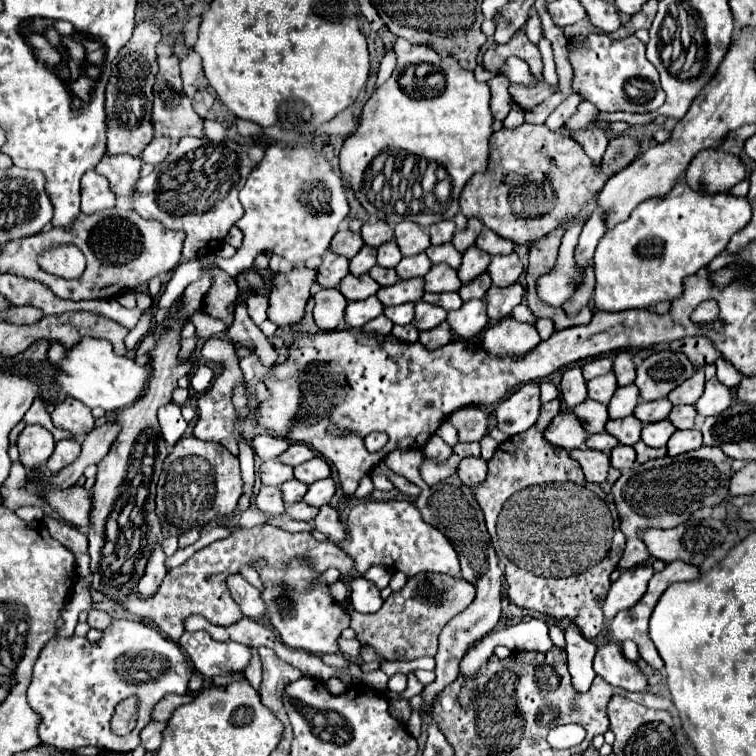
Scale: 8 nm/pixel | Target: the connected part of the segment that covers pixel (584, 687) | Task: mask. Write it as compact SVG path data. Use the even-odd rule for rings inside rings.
M577 626L569 628L565 632L565 652L569 660L569 672L571 672L571 684L577 692L587 692L593 678L597 676L593 670L593 656L595 656L595 644L589 642Z

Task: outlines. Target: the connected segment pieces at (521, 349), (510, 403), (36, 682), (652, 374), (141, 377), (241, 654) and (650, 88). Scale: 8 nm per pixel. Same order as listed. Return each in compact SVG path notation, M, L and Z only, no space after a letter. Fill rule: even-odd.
M513 318L499 320L485 330L483 348L499 358L505 356L525 356L541 342L535 326L517 322Z
M525 384L513 396L503 400L497 410L497 428L507 436L515 436L531 428L539 418L541 402L539 402L539 386Z
M113 620L109 624L109 628L103 632L103 638L99 642L89 642L87 638L81 638L81 636L69 636L69 638L55 636L41 650L41 654L33 666L31 686L27 690L29 704L41 716L39 736L45 744L55 746L59 750L67 750L67 752L73 752L81 746L97 746L97 748L103 748L113 754L131 752L133 748L139 746L139 732L151 722L153 706L165 694L185 694L187 692L187 682L189 682L191 674L183 670L185 666L187 666L185 656L179 650L177 642L163 638L151 626L147 626L143 622L135 622L135 620ZM129 696L139 698L139 720L131 734L117 736L111 732L109 722L111 722L115 706Z
M661 350L645 358L637 368L635 386L639 388L639 396L643 400L659 400L685 382L693 372L693 364L683 352Z
M85 338L67 352L67 358L57 364L59 390L71 398L81 400L89 408L103 408L107 412L131 406L143 396L149 380L149 366L139 366L133 358L117 356L107 340Z
M185 632L179 640L183 650L189 654L195 670L207 678L213 676L223 676L223 674L233 674L233 672L243 672L245 666L251 660L251 648L237 644L237 642L217 642L213 640L207 632Z
M591 34L577 50L569 50L569 62L575 72L573 90L593 102L601 112L655 112L665 102L655 66L645 58L645 44L637 36L611 40L605 34Z

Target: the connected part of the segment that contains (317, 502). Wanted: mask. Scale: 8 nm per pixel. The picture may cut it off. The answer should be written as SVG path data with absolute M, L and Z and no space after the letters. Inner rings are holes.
M333 478L317 480L317 482L313 482L313 484L309 486L309 490L307 490L307 494L305 494L305 502L307 502L309 506L321 508L321 506L325 506L325 504L331 502L331 498L335 496L335 490L337 490L337 486L335 486L335 480L333 480Z

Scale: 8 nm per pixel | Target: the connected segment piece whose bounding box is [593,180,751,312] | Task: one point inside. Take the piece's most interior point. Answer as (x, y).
(642, 261)

